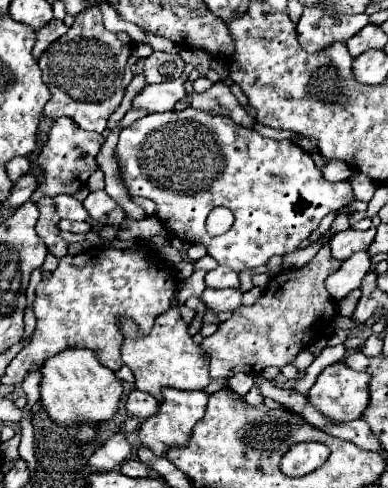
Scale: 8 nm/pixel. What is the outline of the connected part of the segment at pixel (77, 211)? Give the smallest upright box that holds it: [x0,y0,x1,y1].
[54,196,86,220]

